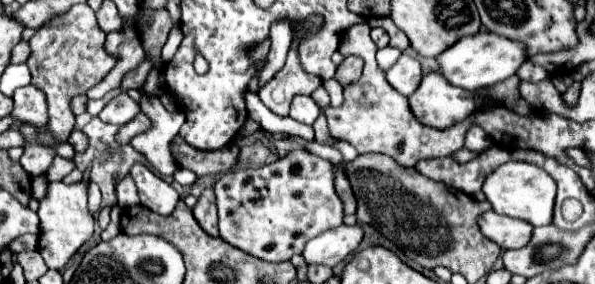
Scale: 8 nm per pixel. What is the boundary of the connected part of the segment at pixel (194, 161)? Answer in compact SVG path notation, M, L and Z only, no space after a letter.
M176 136L170 144L170 150L174 160L180 164L180 168L188 168L196 176L230 172L238 164L236 142L230 142L230 146L224 146L222 150L198 150L186 144L182 136Z

